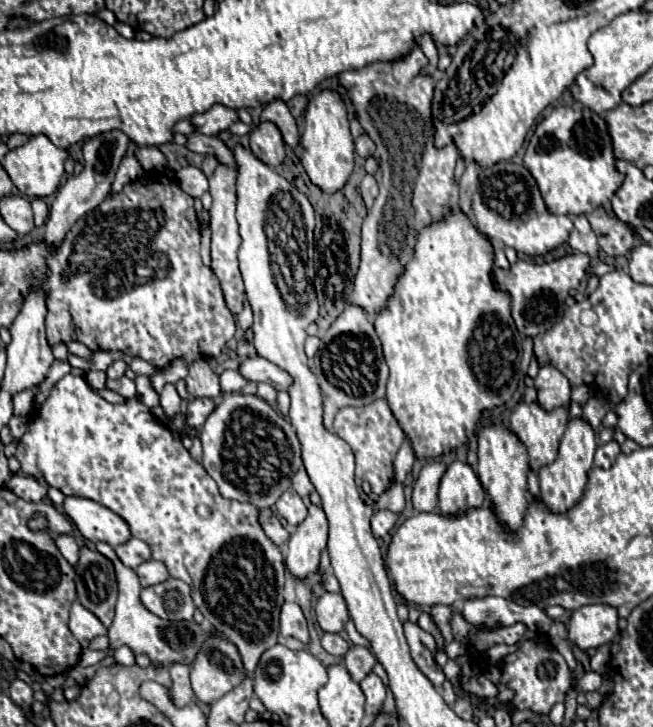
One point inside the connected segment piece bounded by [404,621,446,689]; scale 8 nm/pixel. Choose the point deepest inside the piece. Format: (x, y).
(422, 644)

